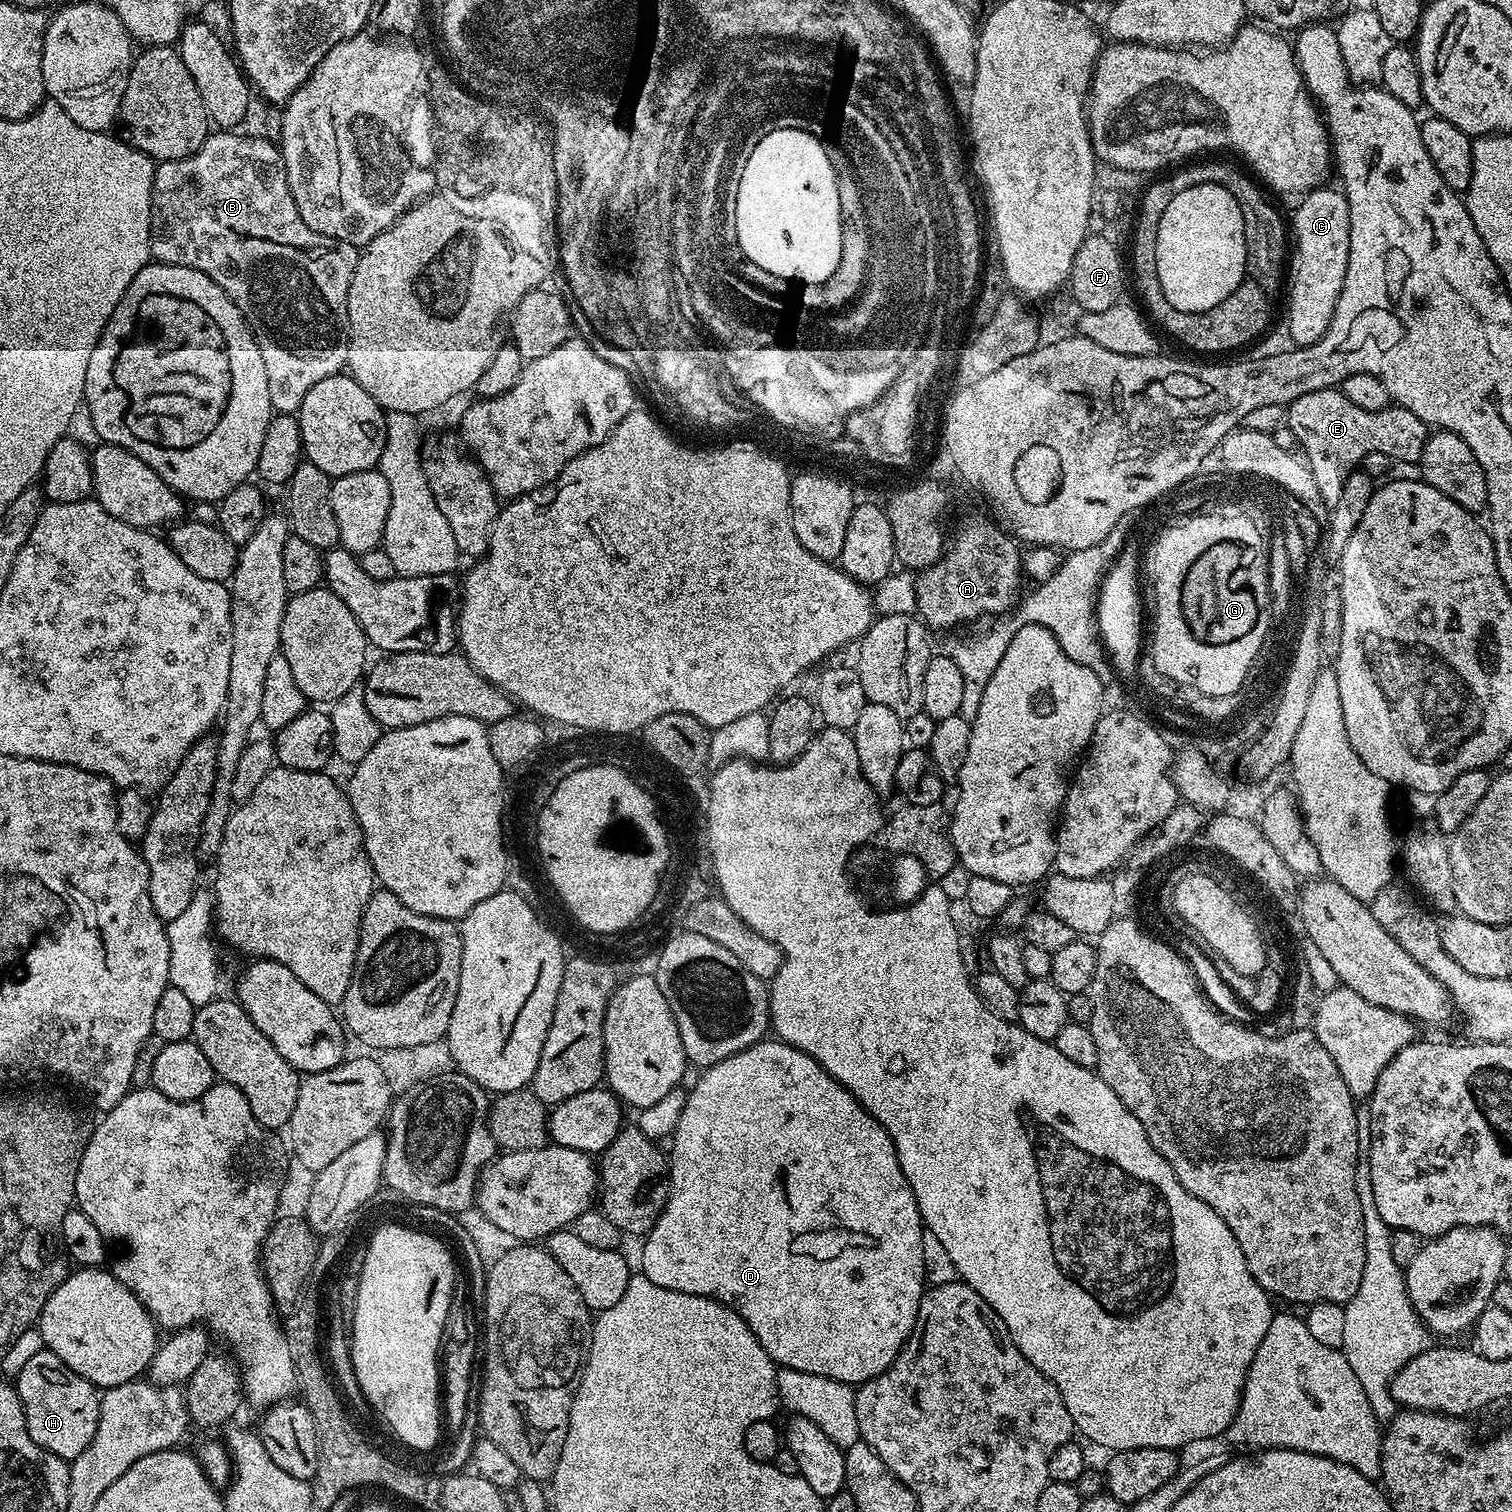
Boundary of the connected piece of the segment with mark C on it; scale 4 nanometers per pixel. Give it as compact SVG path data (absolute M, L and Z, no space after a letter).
M1328 187L1313 188L1301 199L1304 201L1297 206L1292 220L1290 216L1290 232L1293 237L1296 235L1296 249L1291 249L1290 263L1286 268L1288 336L1296 346L1313 344L1322 338L1322 334L1326 334L1330 318L1334 318L1334 306L1338 306L1338 294L1342 294L1342 286L1346 282L1346 266L1350 258L1350 206L1343 191L1336 189L1335 192Z

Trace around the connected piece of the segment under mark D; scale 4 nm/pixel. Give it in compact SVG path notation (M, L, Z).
M765 1038L704 1069L698 1086L688 1092L688 1101L670 1143L668 1200L658 1222L643 1237L639 1268L642 1275L654 1282L654 1286L678 1290L682 1294L711 1296L718 1303L734 1309L779 1367L834 1378L853 1386L885 1372L914 1330L920 1299L926 1291L922 1258L922 1234L926 1229L886 1129L814 1057L779 1038Z

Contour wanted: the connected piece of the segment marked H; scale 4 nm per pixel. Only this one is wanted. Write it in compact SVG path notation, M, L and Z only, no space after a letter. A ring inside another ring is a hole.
M47 1350L30 1359L14 1376L14 1383L26 1414L26 1430L30 1430L30 1438L34 1438L38 1446L50 1450L50 1454L58 1454L58 1458L69 1462L76 1460L78 1454L90 1446L94 1430L98 1430L101 1393L96 1385L74 1374L58 1354Z

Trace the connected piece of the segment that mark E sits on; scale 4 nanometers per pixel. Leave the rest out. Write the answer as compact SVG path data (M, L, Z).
M1339 387L1314 390L1314 394L1302 394L1302 398L1287 405L1286 412L1288 412L1286 425L1296 435L1297 445L1301 449L1304 447L1303 459L1315 471L1318 494L1325 509L1328 510L1338 503L1346 478L1350 478L1350 474L1361 467L1363 459L1368 454L1377 451L1388 454L1393 462L1400 463L1401 460L1404 464L1415 465L1430 435L1429 425L1424 424L1422 418L1418 418L1418 414L1399 406L1389 406L1377 412L1362 410L1362 406L1354 406L1354 402L1350 402L1350 398L1346 398L1346 394L1340 391Z

